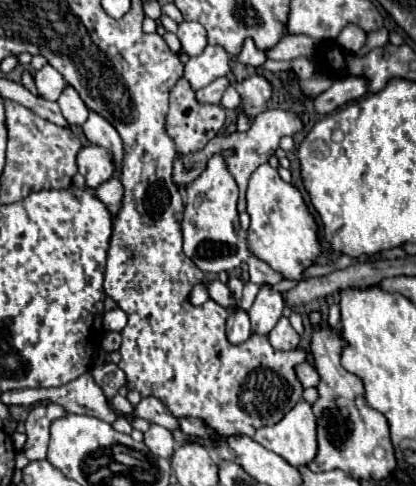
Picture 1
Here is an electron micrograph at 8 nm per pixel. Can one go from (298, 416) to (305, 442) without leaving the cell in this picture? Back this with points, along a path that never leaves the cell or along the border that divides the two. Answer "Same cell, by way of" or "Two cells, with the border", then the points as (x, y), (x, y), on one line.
Same cell, by way of (303, 429)

